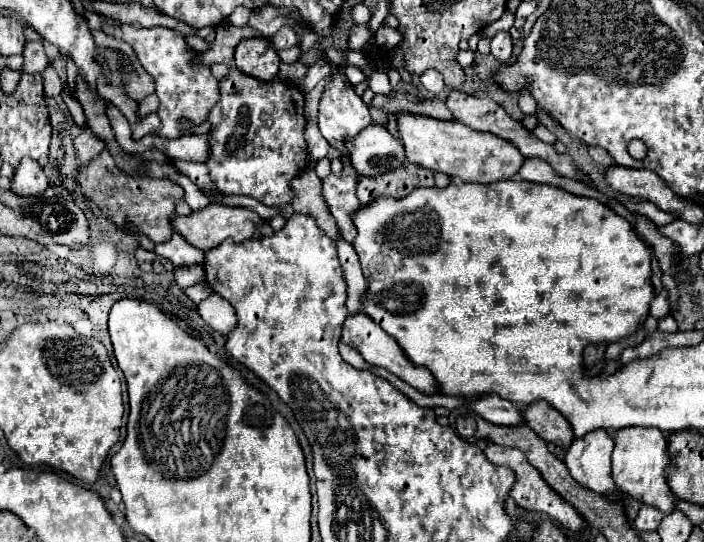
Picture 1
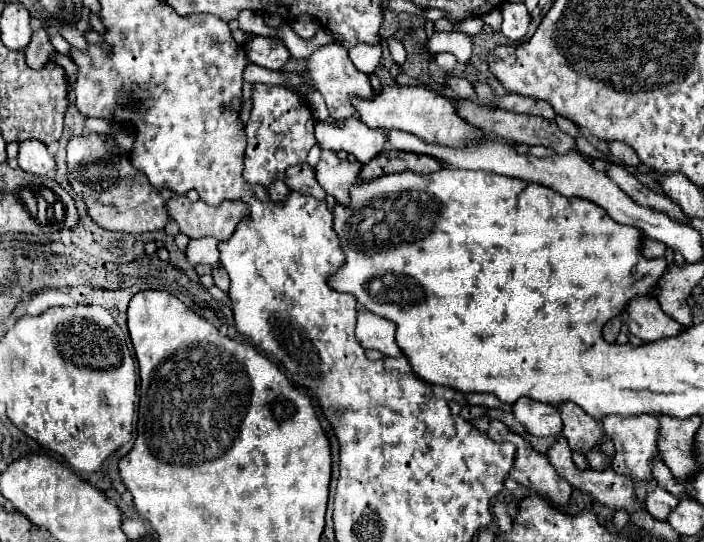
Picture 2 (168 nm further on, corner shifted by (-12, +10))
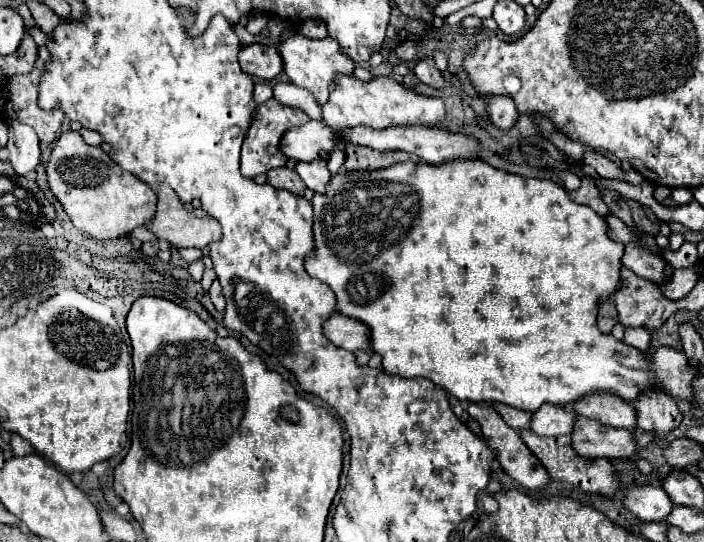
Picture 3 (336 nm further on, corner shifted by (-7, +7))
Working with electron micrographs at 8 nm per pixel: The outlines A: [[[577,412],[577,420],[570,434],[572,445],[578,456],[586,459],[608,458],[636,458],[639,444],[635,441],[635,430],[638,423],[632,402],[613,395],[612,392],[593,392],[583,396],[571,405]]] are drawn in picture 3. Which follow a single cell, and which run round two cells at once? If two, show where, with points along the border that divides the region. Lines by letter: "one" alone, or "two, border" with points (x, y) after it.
A: two, border (578, 416), (594, 418), (606, 425), (626, 427), (634, 431)

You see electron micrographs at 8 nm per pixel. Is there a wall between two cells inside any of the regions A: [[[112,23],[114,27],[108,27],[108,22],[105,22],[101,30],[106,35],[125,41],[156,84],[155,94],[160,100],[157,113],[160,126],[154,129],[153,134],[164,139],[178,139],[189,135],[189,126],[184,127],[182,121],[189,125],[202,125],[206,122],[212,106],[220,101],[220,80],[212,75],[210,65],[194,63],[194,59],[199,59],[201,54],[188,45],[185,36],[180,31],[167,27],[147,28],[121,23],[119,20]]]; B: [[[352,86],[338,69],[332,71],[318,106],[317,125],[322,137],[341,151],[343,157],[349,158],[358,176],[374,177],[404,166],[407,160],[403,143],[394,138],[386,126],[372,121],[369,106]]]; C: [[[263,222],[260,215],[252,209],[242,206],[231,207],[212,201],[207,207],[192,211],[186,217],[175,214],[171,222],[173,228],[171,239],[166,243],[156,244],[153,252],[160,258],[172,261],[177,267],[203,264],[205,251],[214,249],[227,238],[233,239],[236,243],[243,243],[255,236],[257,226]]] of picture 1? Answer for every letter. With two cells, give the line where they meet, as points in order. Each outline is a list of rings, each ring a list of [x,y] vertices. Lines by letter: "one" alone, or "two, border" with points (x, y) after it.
A: one
B: two, border (372, 121), (368, 126), (365, 126), (352, 138), (348, 138), (344, 142), (347, 156)
C: two, border (173, 232), (177, 232), (189, 244), (203, 252)

